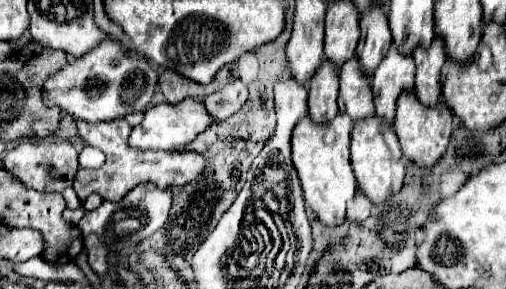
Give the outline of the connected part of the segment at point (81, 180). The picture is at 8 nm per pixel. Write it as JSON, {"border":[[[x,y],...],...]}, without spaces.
{"border":[[[124,118],[110,120],[110,122],[98,122],[90,124],[84,120],[78,120],[78,134],[82,140],[90,146],[100,148],[106,154],[106,162],[100,170],[80,170],[74,178],[74,190],[80,196],[80,200],[86,200],[88,194],[98,192],[104,200],[118,202],[124,198],[132,188],[144,182],[152,182],[158,188],[184,188],[196,180],[204,178],[204,172],[210,170],[210,160],[204,154],[198,152],[142,152],[128,144],[130,126]]]}

